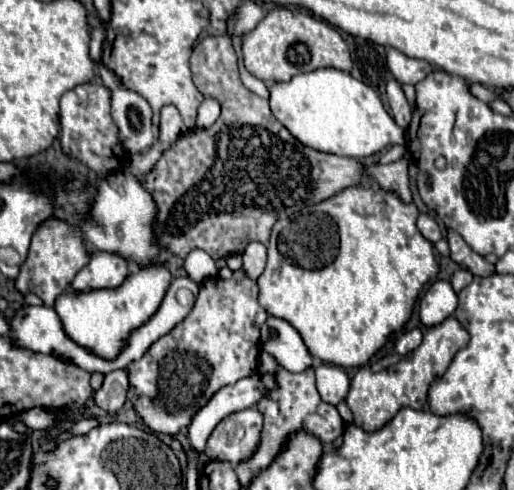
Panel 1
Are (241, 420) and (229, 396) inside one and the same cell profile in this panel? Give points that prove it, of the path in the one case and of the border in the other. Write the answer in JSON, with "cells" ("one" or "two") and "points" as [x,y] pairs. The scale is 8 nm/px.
{"cells":"two","points":[[208,442],[212,431],[214,431],[216,425],[222,419],[225,419],[232,413],[236,413],[236,411],[242,411],[242,409],[256,408]]}

